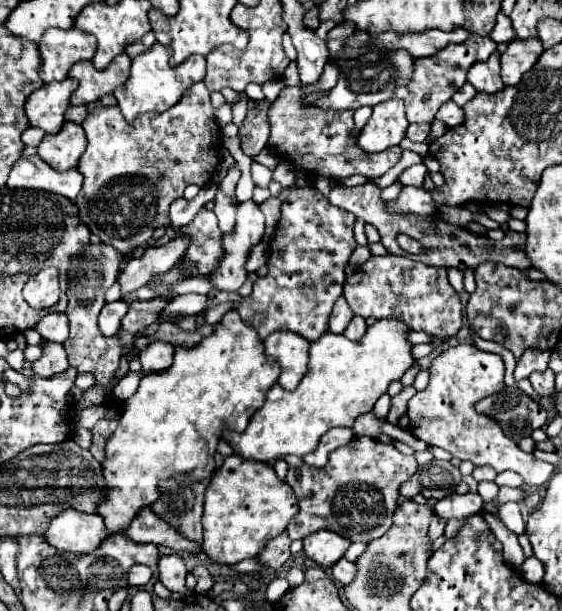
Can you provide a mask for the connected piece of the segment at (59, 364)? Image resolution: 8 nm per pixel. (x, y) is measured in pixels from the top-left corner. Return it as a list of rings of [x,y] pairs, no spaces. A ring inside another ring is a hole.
[[[45,343],[43,355],[31,363],[31,371],[44,378],[63,373],[69,367],[67,355],[61,343]]]

